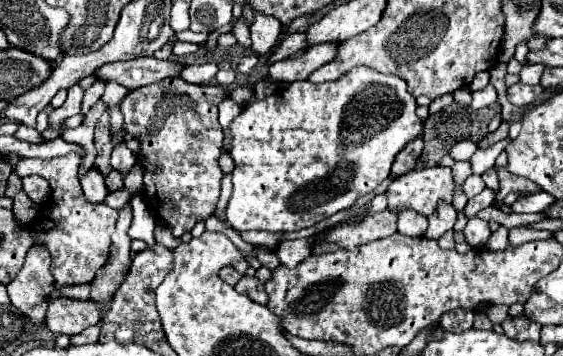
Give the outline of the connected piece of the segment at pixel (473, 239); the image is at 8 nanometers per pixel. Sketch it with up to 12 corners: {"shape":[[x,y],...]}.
{"shape":[[472,217],[464,227],[470,247],[482,247],[490,237],[486,221]]}

